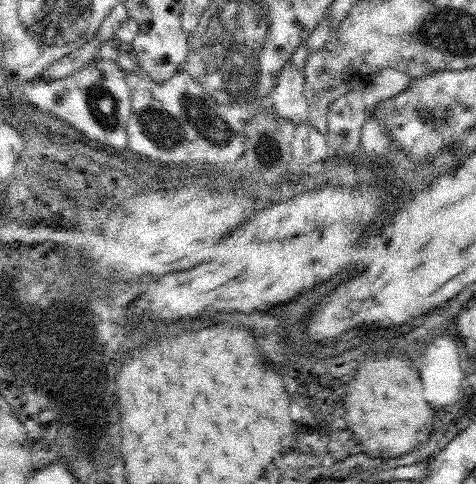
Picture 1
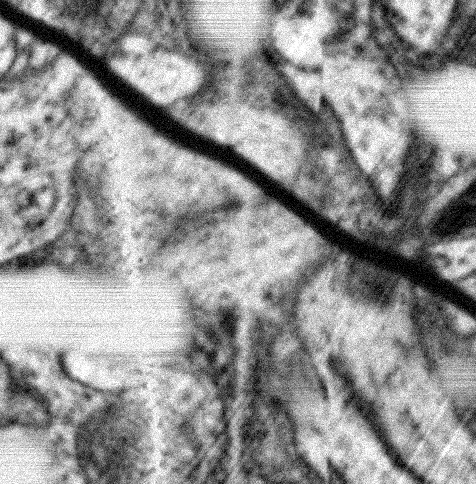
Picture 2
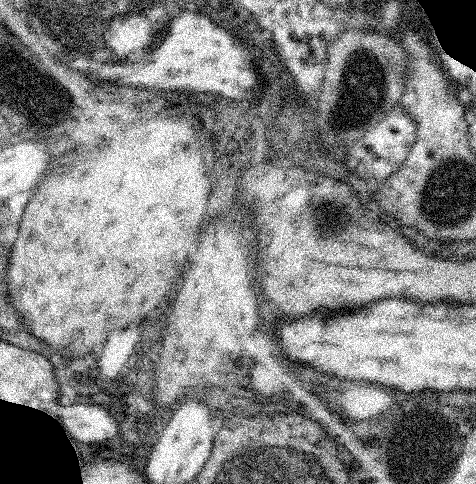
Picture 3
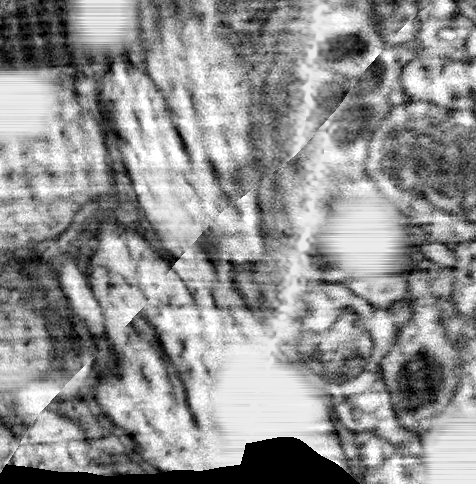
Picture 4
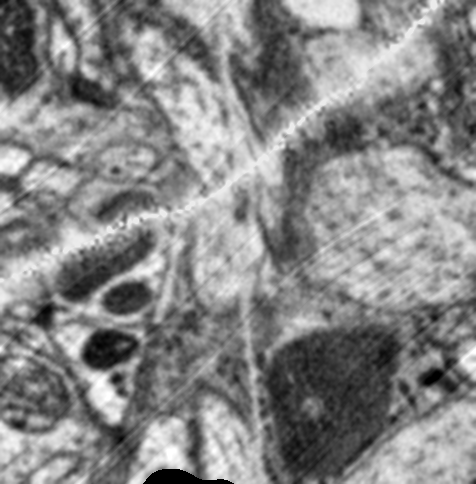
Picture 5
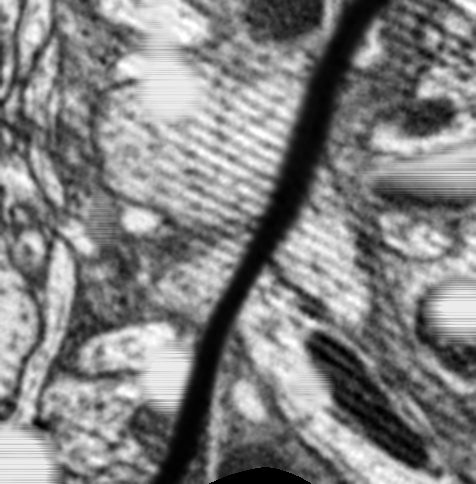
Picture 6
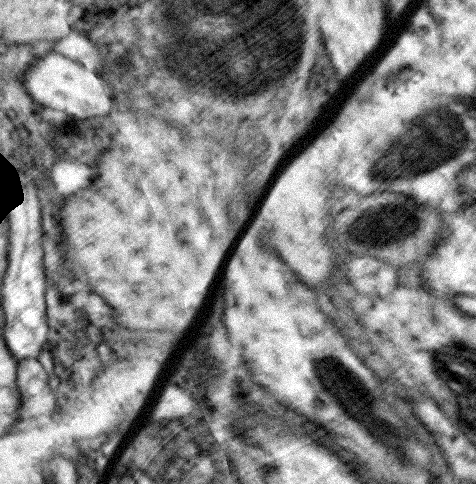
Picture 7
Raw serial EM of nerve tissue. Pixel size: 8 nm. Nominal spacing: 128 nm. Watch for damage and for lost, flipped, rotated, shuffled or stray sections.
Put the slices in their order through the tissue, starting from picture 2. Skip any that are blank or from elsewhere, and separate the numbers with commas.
2, 3, 6, 7, 5, 1, 4

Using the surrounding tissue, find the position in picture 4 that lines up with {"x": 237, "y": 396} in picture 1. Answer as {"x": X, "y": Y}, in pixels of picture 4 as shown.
{"x": 56, "y": 195}

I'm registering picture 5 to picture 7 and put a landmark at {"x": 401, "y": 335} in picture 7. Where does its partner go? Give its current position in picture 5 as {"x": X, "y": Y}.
{"x": 74, "y": 113}

